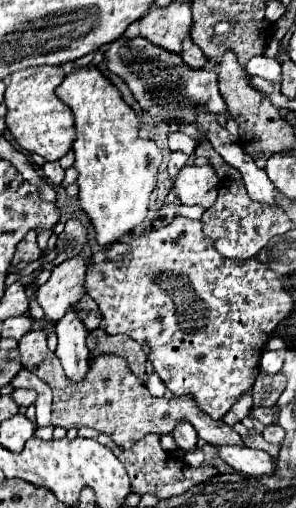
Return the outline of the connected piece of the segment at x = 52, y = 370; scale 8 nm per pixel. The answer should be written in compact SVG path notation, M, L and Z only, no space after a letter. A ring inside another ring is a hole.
M43 331L27 333L19 341L19 351L21 351L23 367L33 371L39 379L43 379L53 389L51 423L55 427L65 427L65 429L91 427L95 431L109 435L121 449L129 449L149 433L167 435L177 427L177 423L187 421L197 429L199 437L211 445L243 445L241 435L233 427L225 425L223 421L213 421L209 415L197 409L191 397L157 399L149 395L149 391L141 385L141 381L131 373L123 357L101 355L91 359L91 369L85 381L75 383L69 377L65 377L55 353L47 349L47 335Z

